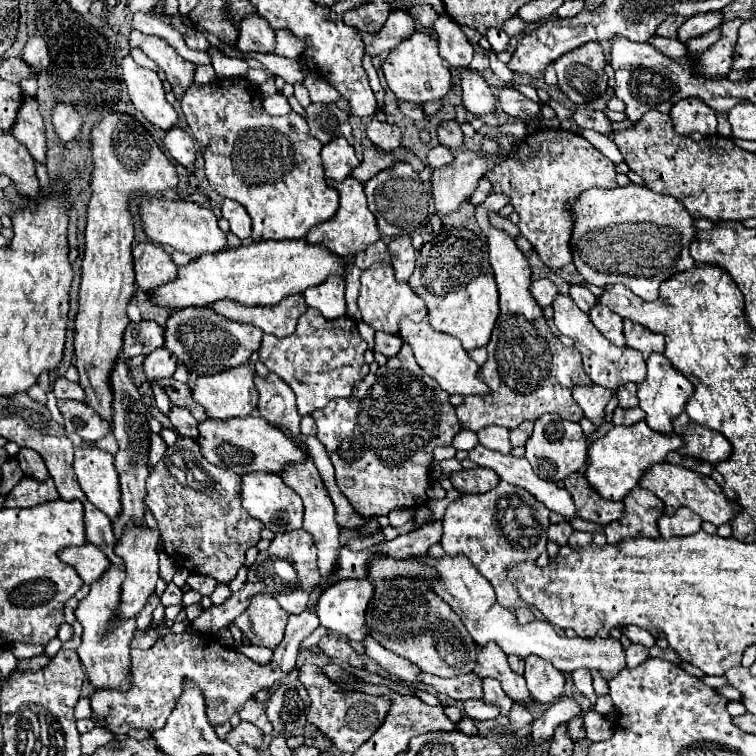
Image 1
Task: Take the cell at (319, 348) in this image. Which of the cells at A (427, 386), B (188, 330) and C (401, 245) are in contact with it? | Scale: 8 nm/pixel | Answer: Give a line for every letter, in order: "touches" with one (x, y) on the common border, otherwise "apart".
A: touches (341, 397)
B: touches (260, 342)
C: apart

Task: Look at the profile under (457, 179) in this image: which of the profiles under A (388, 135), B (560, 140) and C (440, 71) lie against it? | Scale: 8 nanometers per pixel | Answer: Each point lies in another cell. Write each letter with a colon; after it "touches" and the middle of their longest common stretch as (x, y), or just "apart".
A: apart
B: touches (481, 157)
C: apart

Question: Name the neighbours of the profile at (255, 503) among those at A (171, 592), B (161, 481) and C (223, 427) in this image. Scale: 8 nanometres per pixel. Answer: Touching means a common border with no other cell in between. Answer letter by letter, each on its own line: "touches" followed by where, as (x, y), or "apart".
A: apart
B: touches (245, 509)
C: touches (261, 471)

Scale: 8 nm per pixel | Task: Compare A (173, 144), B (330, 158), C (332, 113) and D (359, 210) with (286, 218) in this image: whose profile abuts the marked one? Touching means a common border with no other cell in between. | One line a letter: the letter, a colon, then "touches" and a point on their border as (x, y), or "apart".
A: touches (193, 137)
B: touches (321, 164)
C: touches (310, 134)
D: touches (336, 210)

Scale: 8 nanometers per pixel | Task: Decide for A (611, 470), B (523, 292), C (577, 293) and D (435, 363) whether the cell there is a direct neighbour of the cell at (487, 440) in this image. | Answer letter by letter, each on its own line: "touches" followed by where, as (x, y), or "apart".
A: apart
B: touches (496, 425)
C: apart
D: apart

